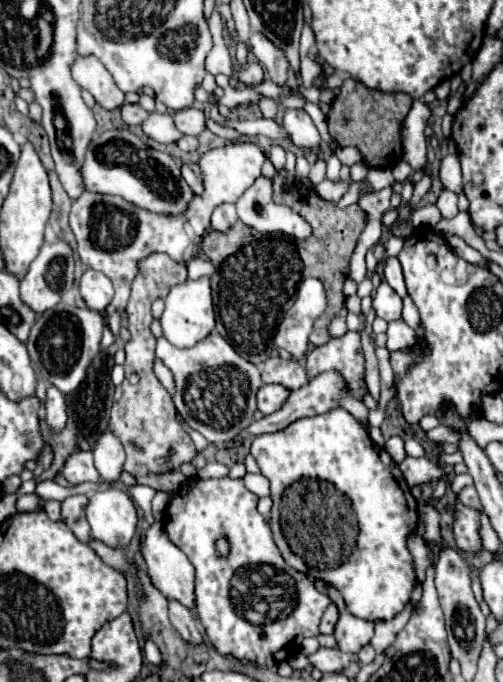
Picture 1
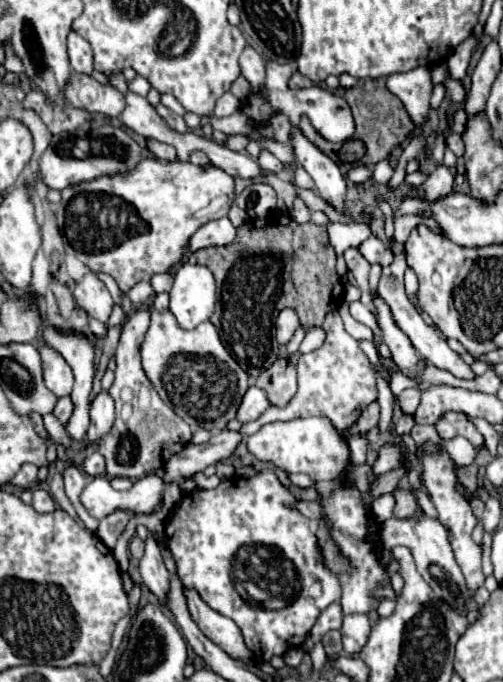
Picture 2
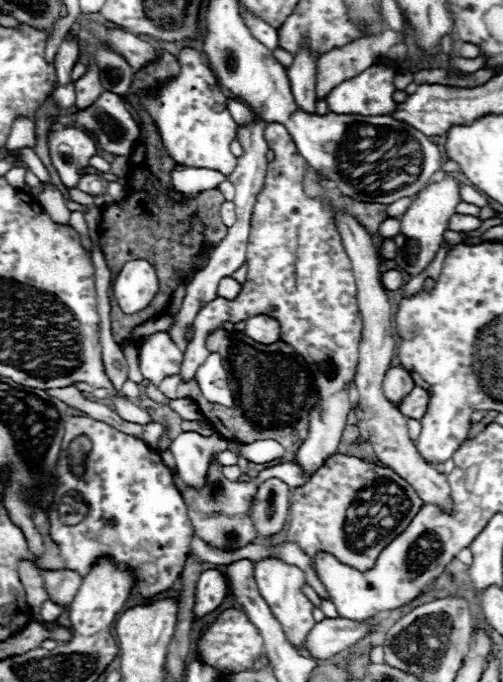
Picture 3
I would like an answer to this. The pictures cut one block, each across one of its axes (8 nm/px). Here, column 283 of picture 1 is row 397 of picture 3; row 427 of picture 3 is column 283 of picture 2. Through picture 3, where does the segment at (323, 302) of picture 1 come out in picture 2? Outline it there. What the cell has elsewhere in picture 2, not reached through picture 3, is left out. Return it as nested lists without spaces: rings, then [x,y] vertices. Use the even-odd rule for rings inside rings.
[[[284,308],[278,314],[278,320],[276,320],[276,338],[278,338],[278,342],[280,344],[288,344],[298,326],[300,326],[298,314],[292,308]]]

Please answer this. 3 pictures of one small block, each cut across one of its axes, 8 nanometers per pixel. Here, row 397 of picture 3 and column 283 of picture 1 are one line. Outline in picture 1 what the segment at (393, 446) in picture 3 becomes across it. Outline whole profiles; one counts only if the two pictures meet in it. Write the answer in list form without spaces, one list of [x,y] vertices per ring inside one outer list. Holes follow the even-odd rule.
[[[268,358],[264,362],[262,370],[262,382],[264,384],[282,384],[290,390],[298,390],[308,382],[306,370],[296,360],[284,360],[284,358]]]

